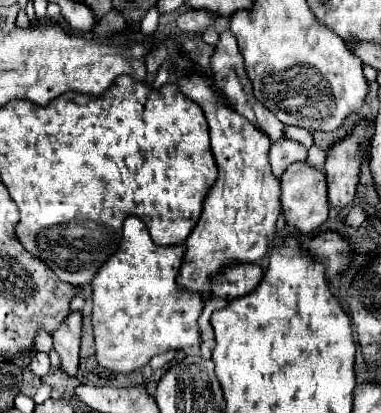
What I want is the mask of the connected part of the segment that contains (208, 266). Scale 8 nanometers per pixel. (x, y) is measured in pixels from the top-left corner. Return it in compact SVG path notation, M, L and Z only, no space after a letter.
M165 62L155 76L153 88L159 88L167 82L175 82L187 98L203 108L211 134L211 150L219 170L219 176L205 198L203 214L185 240L187 250L177 276L177 284L183 290L205 296L209 294L213 276L221 274L221 270L231 264L261 262L261 258L267 254L269 244L275 238L275 222L281 212L281 182L273 176L267 160L271 140L217 96L217 92L211 88L211 78L203 78L201 74L175 76L169 72L169 64Z

